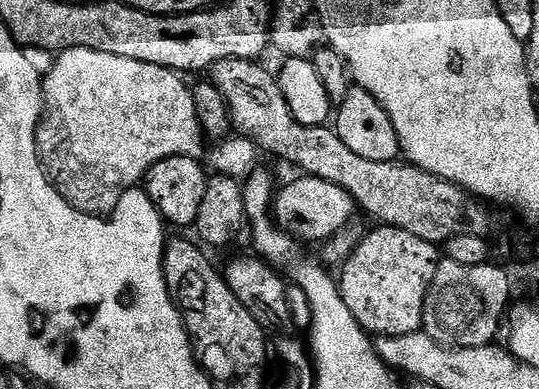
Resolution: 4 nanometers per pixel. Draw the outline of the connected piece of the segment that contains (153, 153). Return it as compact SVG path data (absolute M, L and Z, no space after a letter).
M66 49L53 58L52 68L43 76L44 85L44 114L40 116L40 125L36 129L36 149L40 162L44 164L49 183L56 188L56 192L68 202L76 211L93 217L107 217L118 205L120 198L127 191L143 184L144 175L158 161L166 157L190 157L200 159L203 156L206 136L200 130L200 122L194 109L192 87L184 84L179 74L158 65L146 65L142 61L130 61L130 57L114 57L114 53L94 53L94 49Z

